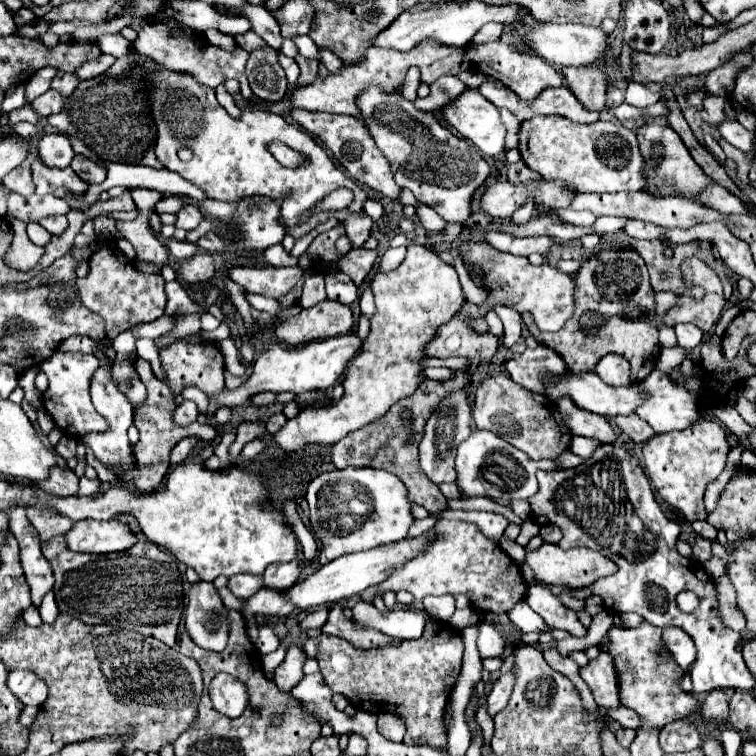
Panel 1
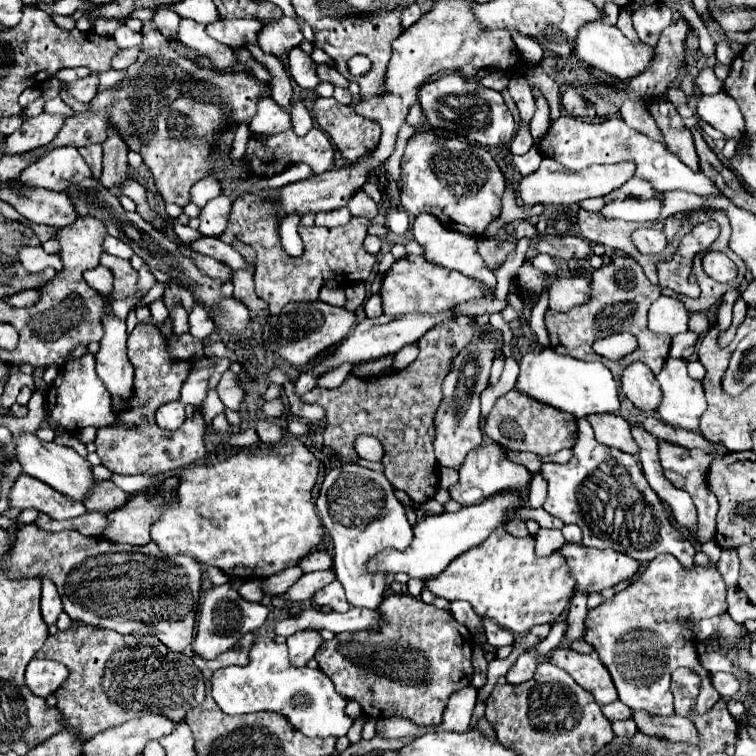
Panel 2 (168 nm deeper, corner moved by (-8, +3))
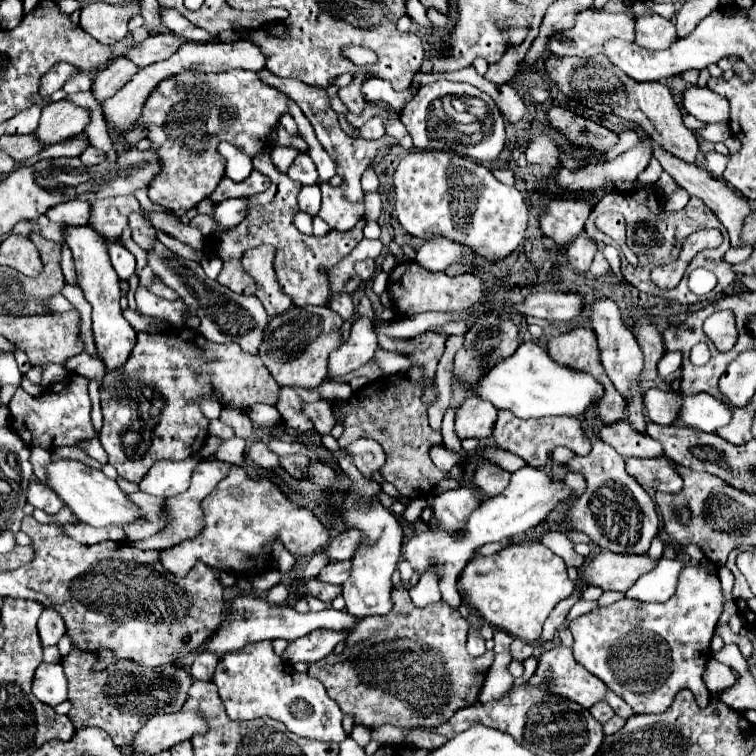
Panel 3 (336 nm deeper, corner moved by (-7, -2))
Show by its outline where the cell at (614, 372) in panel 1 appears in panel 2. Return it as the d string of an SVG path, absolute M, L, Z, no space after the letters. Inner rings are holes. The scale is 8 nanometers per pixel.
M633 363L625 369L621 391L641 411L655 411L661 403L661 387L643 363Z

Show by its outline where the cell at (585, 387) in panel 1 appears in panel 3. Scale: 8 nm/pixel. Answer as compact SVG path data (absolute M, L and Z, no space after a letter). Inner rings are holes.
M524 342L510 356L500 360L474 388L474 392L490 400L496 408L506 408L518 418L542 416L584 416L604 396L604 388L590 374L558 364L550 354L534 342Z

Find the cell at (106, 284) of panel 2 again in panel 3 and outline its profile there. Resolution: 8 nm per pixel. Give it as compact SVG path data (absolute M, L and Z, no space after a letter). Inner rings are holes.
M64 226L66 228L66 244L72 248L78 286L84 292L84 298L92 304L92 330L96 340L98 356L102 358L106 370L116 370L126 364L134 344L136 344L136 330L126 322L120 308L120 286L118 274L110 264L108 246L100 234L96 234L88 226Z

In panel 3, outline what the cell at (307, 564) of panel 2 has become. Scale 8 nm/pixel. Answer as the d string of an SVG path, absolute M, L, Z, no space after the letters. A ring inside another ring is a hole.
M344 530L336 538L330 540L330 544L324 552L328 554L330 562L342 562L342 560L350 560L350 556L354 554L354 548L358 544L360 544L360 532Z

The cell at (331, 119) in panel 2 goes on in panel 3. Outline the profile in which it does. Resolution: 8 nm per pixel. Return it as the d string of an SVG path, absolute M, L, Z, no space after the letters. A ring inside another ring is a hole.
M370 118L370 122L366 122L362 128L358 128L358 134L364 140L378 140L378 138L382 138L386 134L382 118Z

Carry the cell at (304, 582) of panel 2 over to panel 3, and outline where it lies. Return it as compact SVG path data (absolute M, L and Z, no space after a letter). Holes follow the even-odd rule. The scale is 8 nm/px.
M340 562L340 564L328 564L322 568L322 572L316 576L316 580L326 582L326 584L344 584L344 580L350 576L350 562Z

